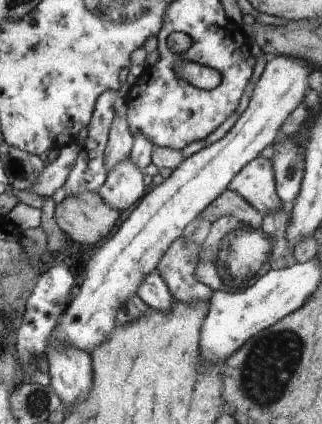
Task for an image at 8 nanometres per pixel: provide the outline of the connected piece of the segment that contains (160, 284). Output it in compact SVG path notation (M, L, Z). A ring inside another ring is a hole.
M159 270L143 280L138 296L148 307L157 308L159 312L175 310L175 298Z

